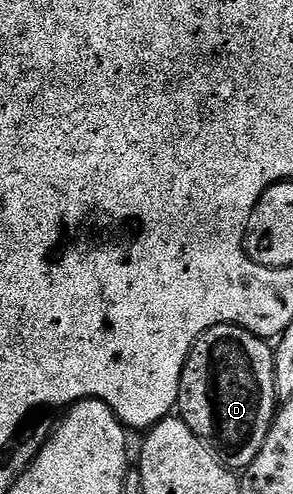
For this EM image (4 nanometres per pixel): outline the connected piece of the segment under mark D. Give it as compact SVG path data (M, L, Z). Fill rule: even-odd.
M218 325L213 327L208 333L202 333L199 336L198 343L191 348L191 353L187 357L187 362L181 375L179 384L179 404L177 406L178 416L186 425L191 428L193 435L197 435L203 440L203 443L210 447L211 452L232 471L242 471L247 469L257 459L261 447L271 430L271 422L275 419L277 412L277 398L275 396L275 354L272 346L264 338L255 337L249 331L245 331L240 325Z

